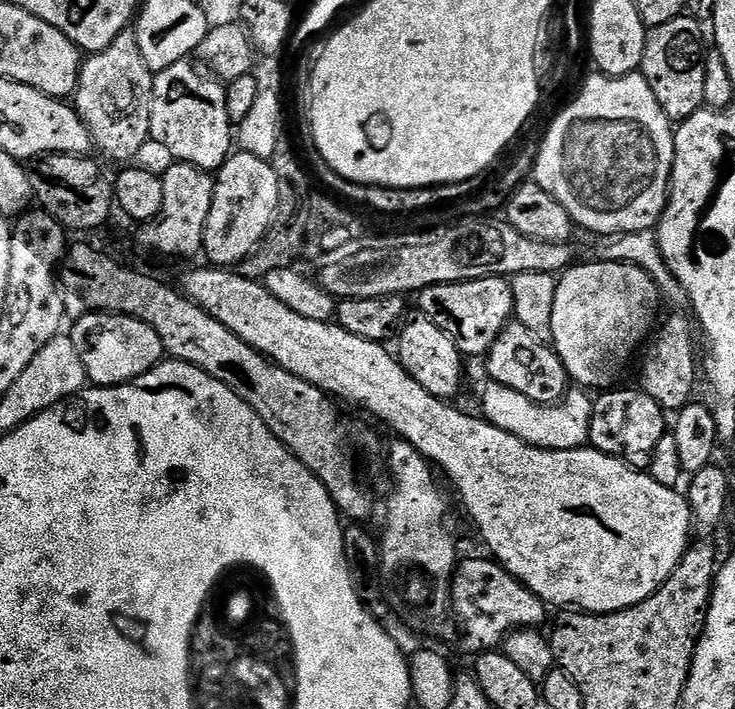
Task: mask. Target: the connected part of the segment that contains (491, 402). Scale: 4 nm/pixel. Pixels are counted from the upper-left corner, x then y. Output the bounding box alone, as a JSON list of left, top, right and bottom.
[480,382,593,450]

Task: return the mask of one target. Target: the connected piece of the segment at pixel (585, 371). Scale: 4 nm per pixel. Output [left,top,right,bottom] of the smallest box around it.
[550,261,662,390]

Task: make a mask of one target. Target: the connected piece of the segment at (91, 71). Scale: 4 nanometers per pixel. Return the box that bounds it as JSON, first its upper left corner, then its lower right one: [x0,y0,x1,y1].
[74,30,154,162]

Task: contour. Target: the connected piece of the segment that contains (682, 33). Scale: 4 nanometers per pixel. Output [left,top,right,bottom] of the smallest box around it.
[639,14,706,122]

